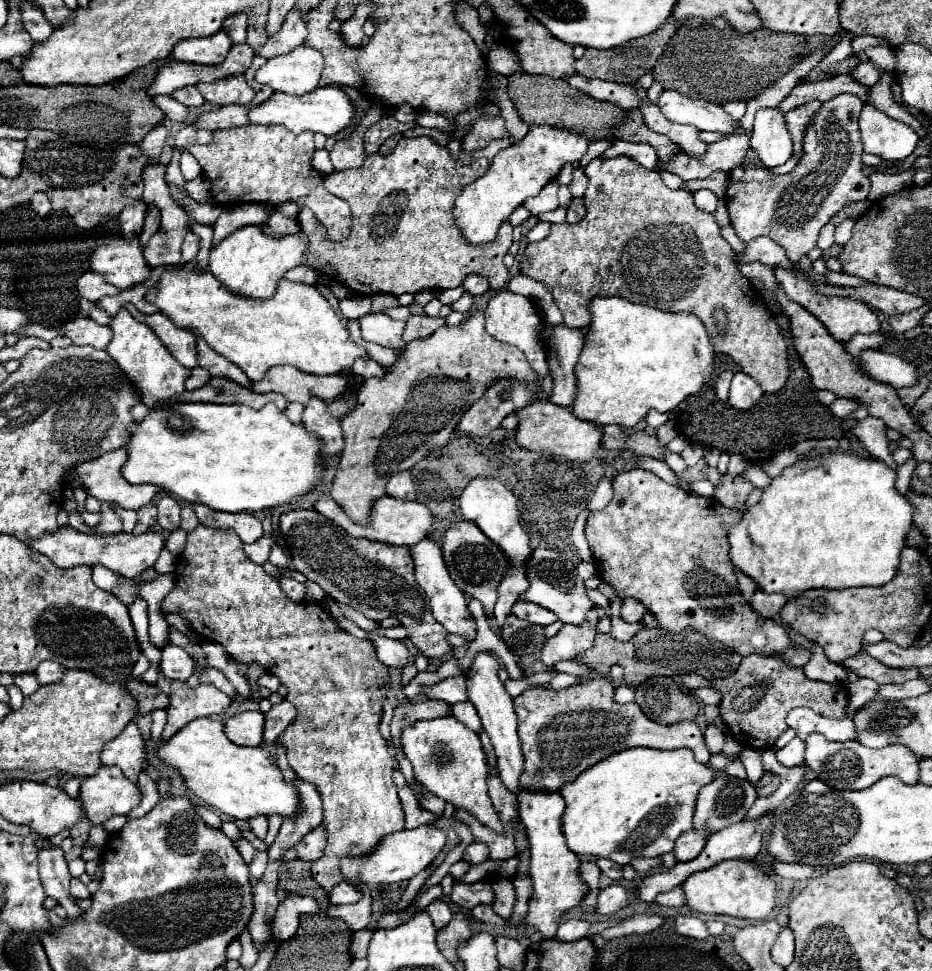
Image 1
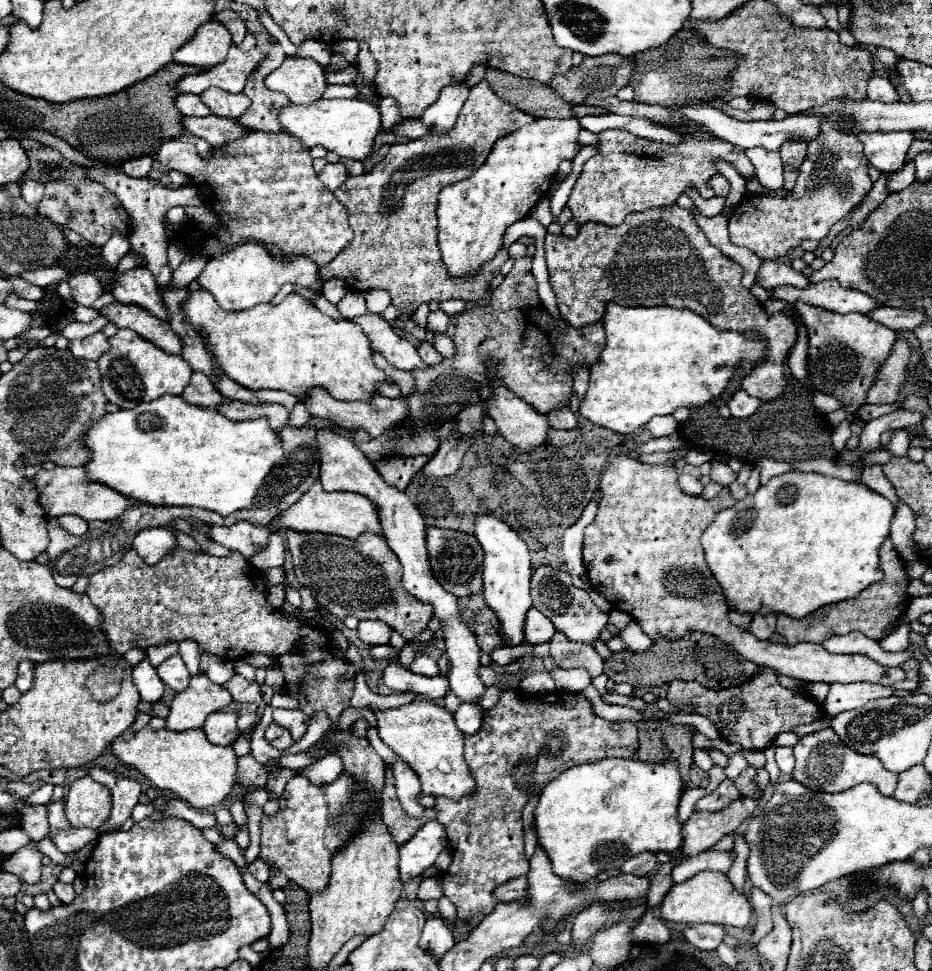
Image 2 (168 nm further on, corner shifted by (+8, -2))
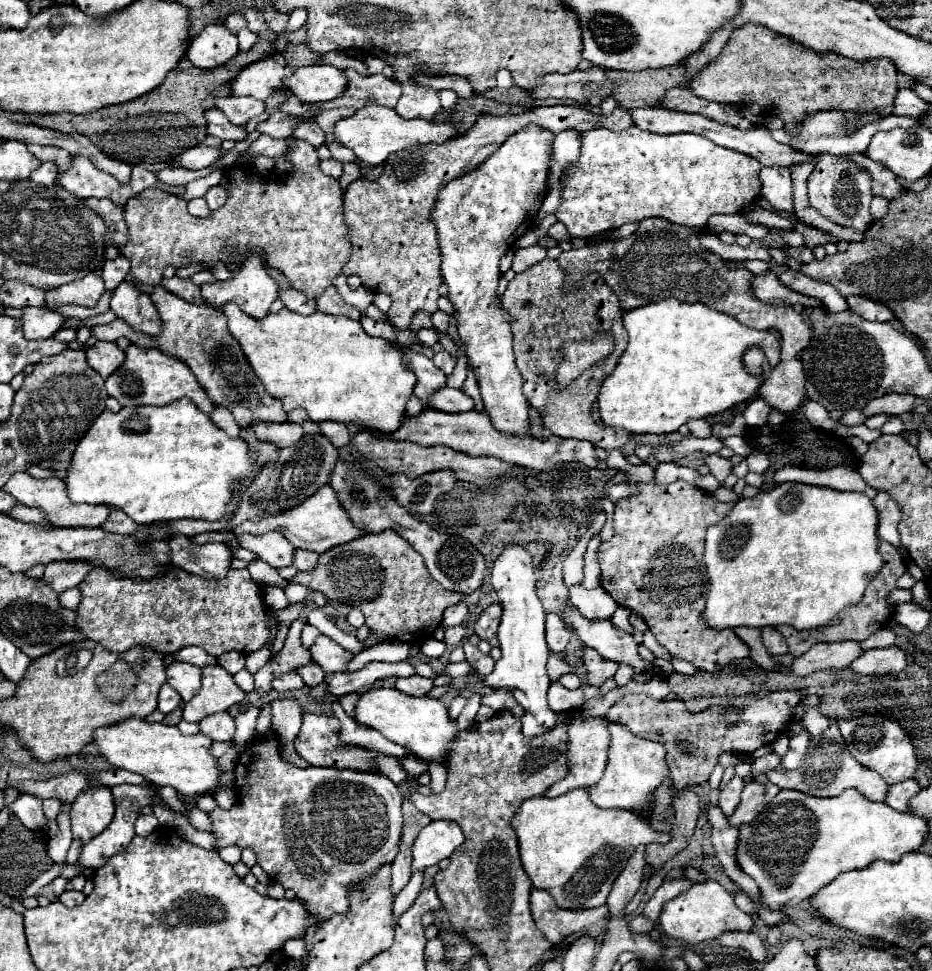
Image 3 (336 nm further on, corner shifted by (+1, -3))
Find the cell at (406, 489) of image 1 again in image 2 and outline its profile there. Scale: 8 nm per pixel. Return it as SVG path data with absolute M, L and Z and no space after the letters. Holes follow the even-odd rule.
M417 456L417 458L391 458L381 462L381 466L377 466L379 474L385 478L385 482L389 486L395 486L397 490L405 490L407 484L413 480L413 476L425 466L429 458L425 456Z

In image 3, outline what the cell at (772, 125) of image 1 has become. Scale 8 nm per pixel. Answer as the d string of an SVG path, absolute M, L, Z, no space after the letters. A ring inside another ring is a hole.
M764 167L760 171L760 181L762 181L762 197L776 211L794 213L790 171L784 171L784 167Z

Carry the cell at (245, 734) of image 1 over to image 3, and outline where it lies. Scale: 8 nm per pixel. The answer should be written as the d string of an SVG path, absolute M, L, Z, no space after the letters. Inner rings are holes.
M216 713L212 717L204 717L198 725L200 731L208 735L212 741L232 741L234 737L234 719L228 713Z

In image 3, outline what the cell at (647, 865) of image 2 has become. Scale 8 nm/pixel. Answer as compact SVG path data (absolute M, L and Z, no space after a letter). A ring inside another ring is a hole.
M640 914L634 917L629 922L629 929L632 933L646 933L650 934L652 929L654 928L654 924L650 919L644 917L644 914Z

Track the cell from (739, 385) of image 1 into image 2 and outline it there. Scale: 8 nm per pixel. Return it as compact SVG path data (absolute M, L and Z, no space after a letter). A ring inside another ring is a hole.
M741 388L741 390L737 390L737 392L731 396L731 400L727 402L727 406L729 406L729 410L731 410L731 414L733 414L735 418L745 418L745 416L751 416L751 414L757 410L759 400L753 398L753 396L749 396L749 394Z

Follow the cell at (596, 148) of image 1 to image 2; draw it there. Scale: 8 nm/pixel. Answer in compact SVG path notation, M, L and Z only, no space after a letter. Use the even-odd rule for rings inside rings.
M689 188L686 194L705 217L713 217L721 214L724 209L726 198L716 196L713 203L711 200L704 200L695 188Z

